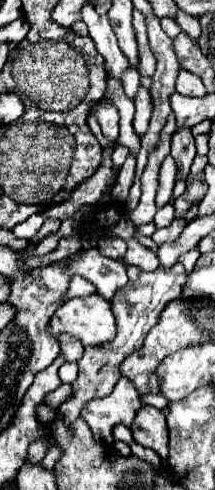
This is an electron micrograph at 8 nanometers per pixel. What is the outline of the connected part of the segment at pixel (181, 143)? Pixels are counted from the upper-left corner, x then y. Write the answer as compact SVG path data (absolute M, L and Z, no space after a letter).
M178 127L176 133L172 135L172 151L170 155L176 161L178 173L176 173L176 185L174 185L174 199L176 199L176 187L178 187L178 197L184 193L186 189L186 177L190 173L190 165L194 161L196 155L196 147L194 147L194 135L190 133L188 127Z

